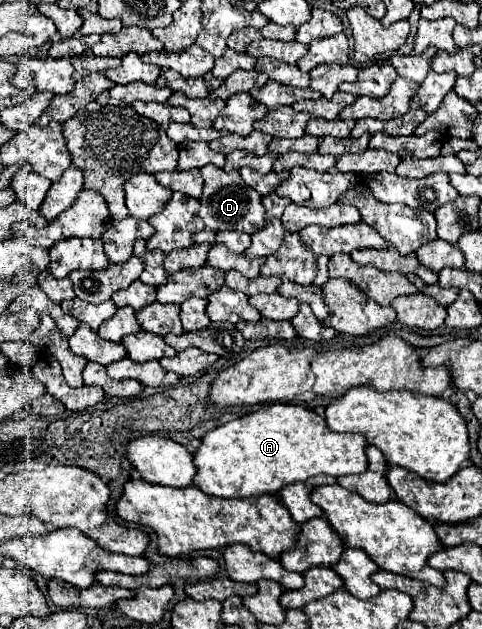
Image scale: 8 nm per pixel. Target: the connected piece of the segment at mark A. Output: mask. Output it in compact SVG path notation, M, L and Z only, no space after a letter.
M274 403L208 431L194 451L196 475L192 485L206 495L226 499L274 495L288 483L306 481L320 473L342 477L366 471L364 449L364 435L334 433L328 429L324 417L312 409Z

